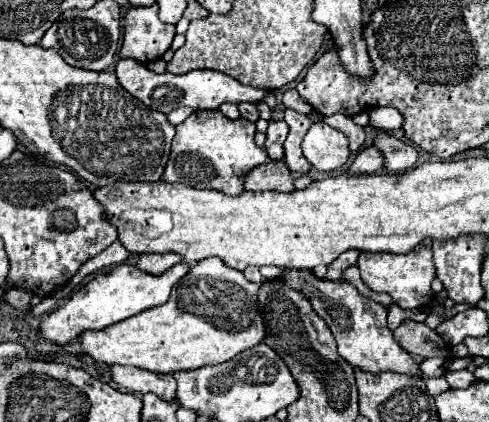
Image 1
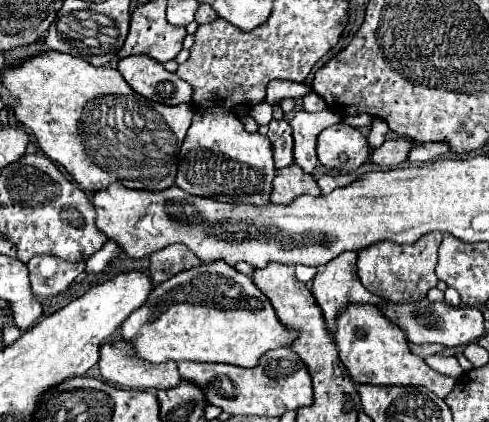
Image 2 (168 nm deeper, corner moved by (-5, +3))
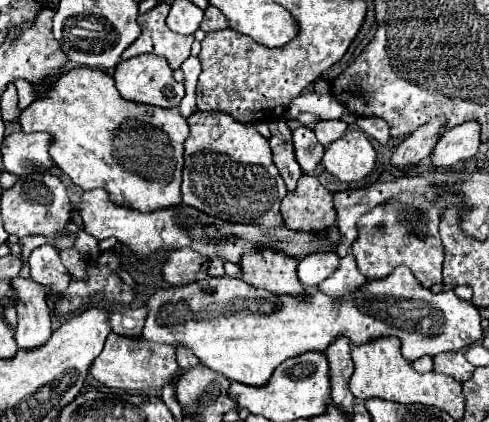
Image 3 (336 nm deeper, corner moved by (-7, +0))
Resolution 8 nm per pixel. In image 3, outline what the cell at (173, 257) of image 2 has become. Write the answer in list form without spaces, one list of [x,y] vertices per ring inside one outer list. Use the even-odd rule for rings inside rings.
[[[189,247],[177,249],[169,255],[169,259],[163,265],[163,279],[169,285],[187,285],[205,279],[207,267],[209,267],[209,259],[205,255],[199,255]]]

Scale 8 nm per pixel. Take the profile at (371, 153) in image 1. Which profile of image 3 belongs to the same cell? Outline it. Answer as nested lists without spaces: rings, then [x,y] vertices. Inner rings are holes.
[[[437,117],[431,119],[429,123],[421,125],[411,137],[407,137],[393,153],[391,161],[397,167],[407,167],[413,163],[419,163],[421,159],[429,157],[433,153],[433,147],[437,145],[437,141],[441,139],[441,135],[445,133],[445,125],[447,121]]]

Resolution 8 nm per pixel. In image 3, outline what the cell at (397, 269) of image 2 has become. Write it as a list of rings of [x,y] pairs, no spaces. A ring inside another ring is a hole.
[[[399,193],[377,205],[373,211],[365,213],[359,221],[359,235],[351,245],[359,271],[367,279],[383,279],[395,267],[405,265],[421,281],[423,287],[433,287],[441,283],[443,267],[443,245],[439,237],[443,205],[423,193]]]

